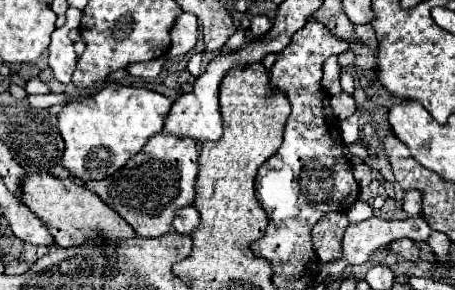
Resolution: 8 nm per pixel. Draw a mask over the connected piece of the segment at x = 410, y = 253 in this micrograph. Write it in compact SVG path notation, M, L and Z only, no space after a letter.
M409 238L395 240L395 242L389 244L389 248L391 248L397 256L401 256L401 258L405 258L405 260L409 260L409 262L417 262L417 260L419 260L419 248L417 248L417 244L415 244L413 240L409 240Z

